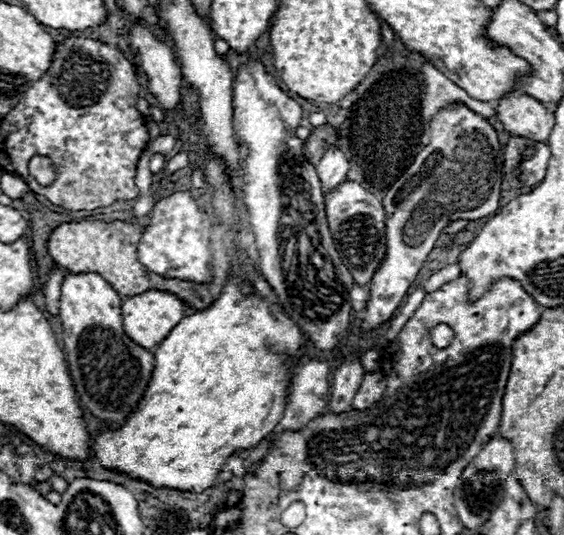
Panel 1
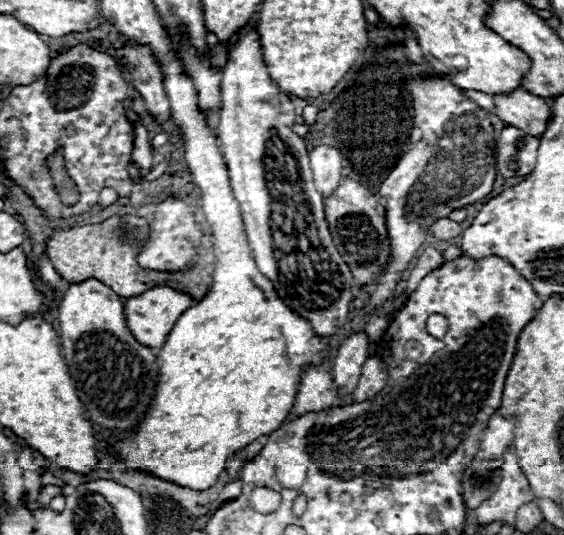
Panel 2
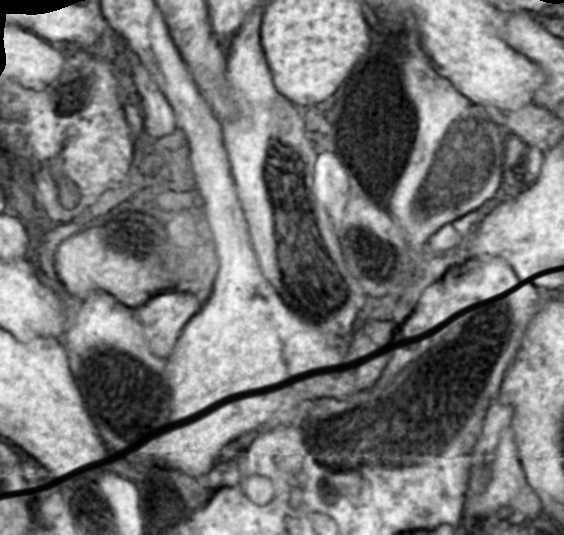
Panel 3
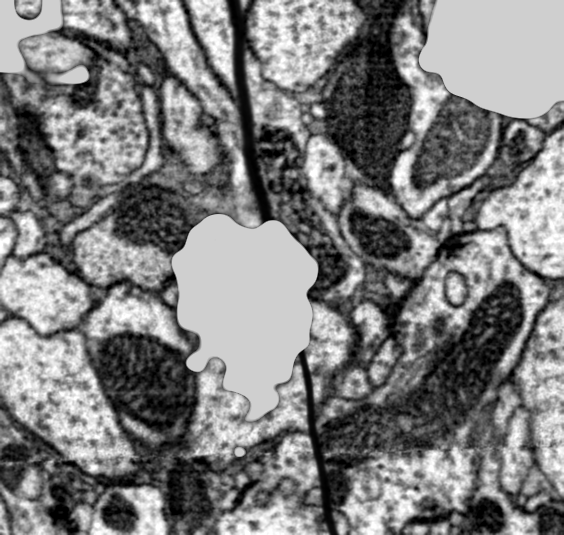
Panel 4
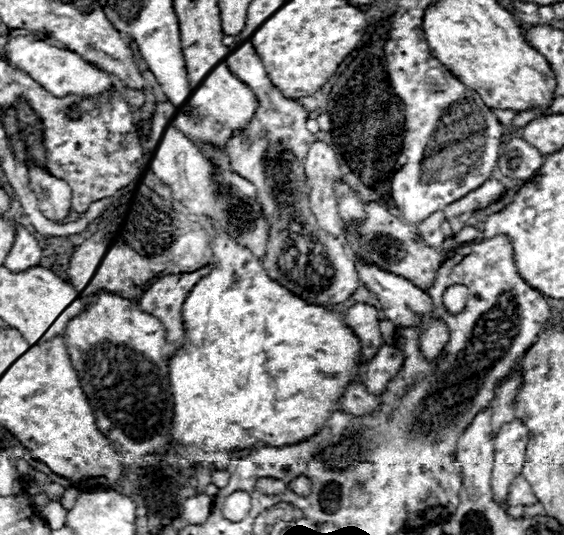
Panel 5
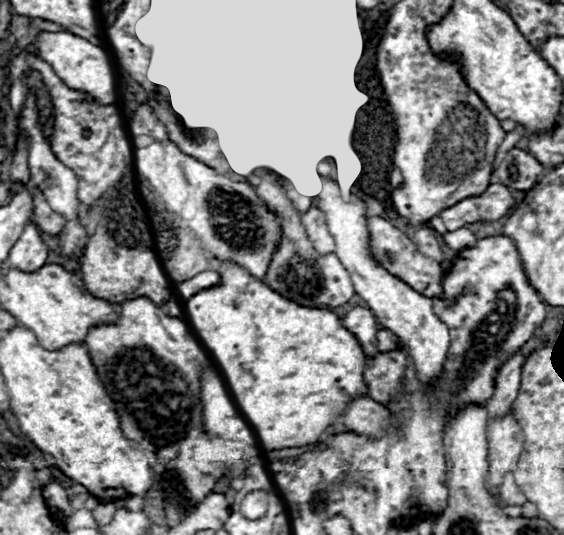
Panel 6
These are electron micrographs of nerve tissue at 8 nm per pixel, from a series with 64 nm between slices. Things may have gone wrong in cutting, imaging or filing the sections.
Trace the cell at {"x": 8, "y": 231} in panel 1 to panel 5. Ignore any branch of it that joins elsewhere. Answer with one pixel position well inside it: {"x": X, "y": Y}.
{"x": 25, "y": 253}

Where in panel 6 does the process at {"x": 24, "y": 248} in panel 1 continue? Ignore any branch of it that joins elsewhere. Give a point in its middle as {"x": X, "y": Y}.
{"x": 53, "y": 303}

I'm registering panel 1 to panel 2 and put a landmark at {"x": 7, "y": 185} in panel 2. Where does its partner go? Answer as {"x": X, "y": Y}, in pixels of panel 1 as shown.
{"x": 16, "y": 181}

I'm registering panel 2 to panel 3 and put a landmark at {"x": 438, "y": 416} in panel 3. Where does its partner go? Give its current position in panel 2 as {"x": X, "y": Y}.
{"x": 441, "y": 425}

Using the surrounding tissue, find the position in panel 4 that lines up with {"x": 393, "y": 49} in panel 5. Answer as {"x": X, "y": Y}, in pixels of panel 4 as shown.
{"x": 393, "y": 38}

